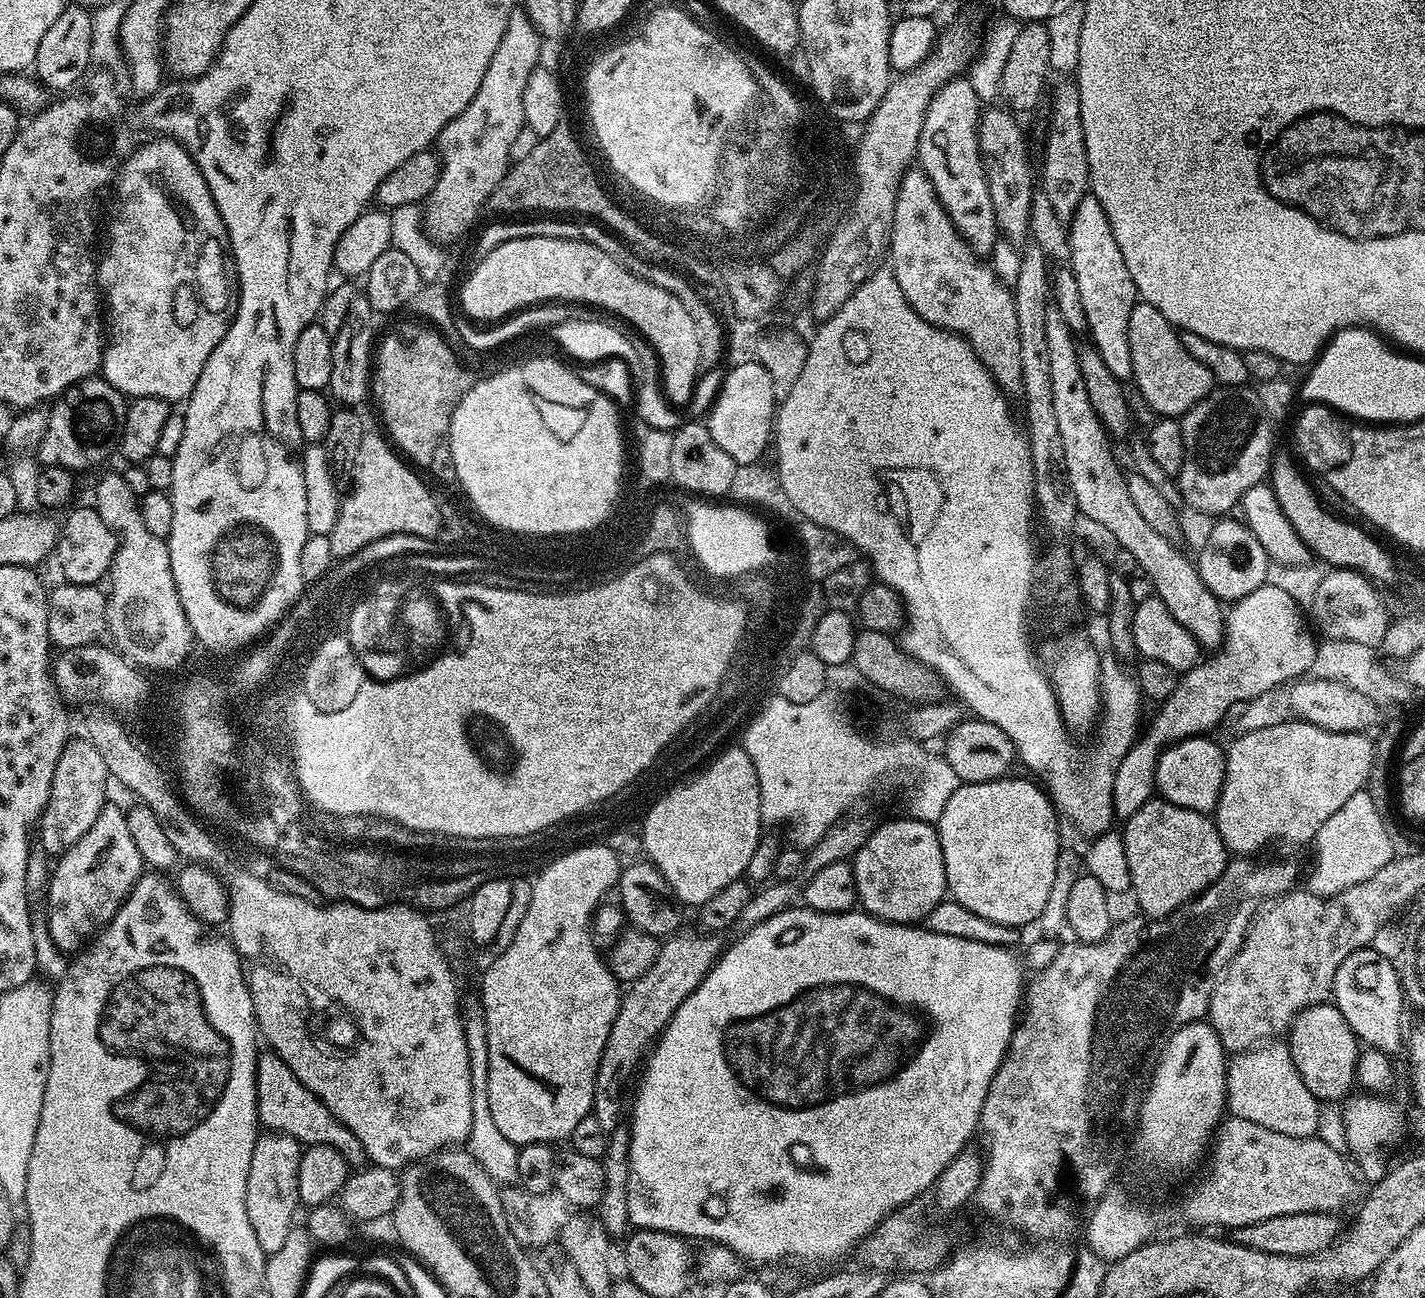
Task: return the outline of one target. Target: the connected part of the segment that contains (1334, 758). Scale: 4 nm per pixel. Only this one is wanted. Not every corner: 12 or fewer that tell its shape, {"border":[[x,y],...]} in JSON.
{"border":[[1299,718],[1237,735],[1229,853],[1304,844],[1367,784],[1374,744]]}

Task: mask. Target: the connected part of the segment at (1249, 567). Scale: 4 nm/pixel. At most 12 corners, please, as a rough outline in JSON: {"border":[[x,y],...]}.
{"border":[[1244,522],[1213,523],[1196,568],[1220,601],[1263,586],[1270,559]]}

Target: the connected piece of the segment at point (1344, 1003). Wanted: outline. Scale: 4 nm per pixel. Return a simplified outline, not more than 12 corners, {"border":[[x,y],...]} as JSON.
{"border":[[1375,947],[1337,968],[1332,996],[1357,1041],[1401,1051],[1400,974]]}

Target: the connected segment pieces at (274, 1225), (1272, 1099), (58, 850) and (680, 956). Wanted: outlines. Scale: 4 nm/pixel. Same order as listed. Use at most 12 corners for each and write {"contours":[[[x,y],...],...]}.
{"contours":[[[257,1135],[246,1218],[265,1254],[281,1249],[301,1207],[302,1145]],[[1287,1043],[1227,1065],[1231,1115],[1290,1138],[1319,1133],[1321,1101]],[[69,739],[54,766],[38,844],[64,855],[106,803],[101,751]],[[682,930],[621,997],[591,1113],[613,1131],[626,1088],[723,951]]]}

